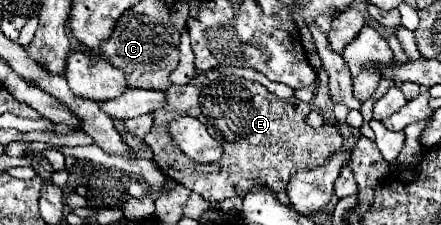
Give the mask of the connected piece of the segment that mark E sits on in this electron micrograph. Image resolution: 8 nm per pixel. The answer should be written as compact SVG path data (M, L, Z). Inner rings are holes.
M196 71L186 85L172 85L166 91L166 107L154 113L154 125L144 137L144 143L154 153L154 163L164 175L176 183L200 193L204 199L216 203L230 197L244 197L248 189L266 185L276 193L280 203L288 203L288 179L300 169L320 167L332 153L342 147L342 137L336 125L322 125L318 129L306 125L312 107L296 97L278 99L264 85L224 75L220 71ZM178 115L200 119L208 133L224 147L224 157L214 165L198 165L190 161L168 137L168 125Z

